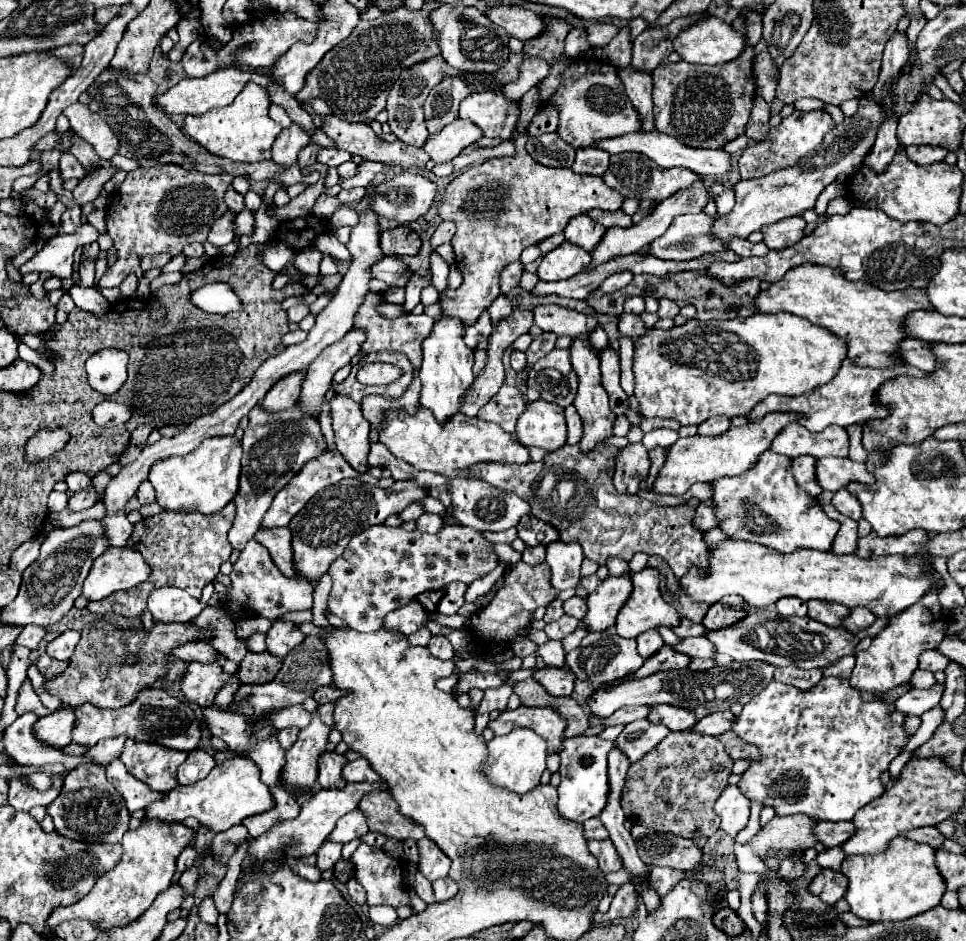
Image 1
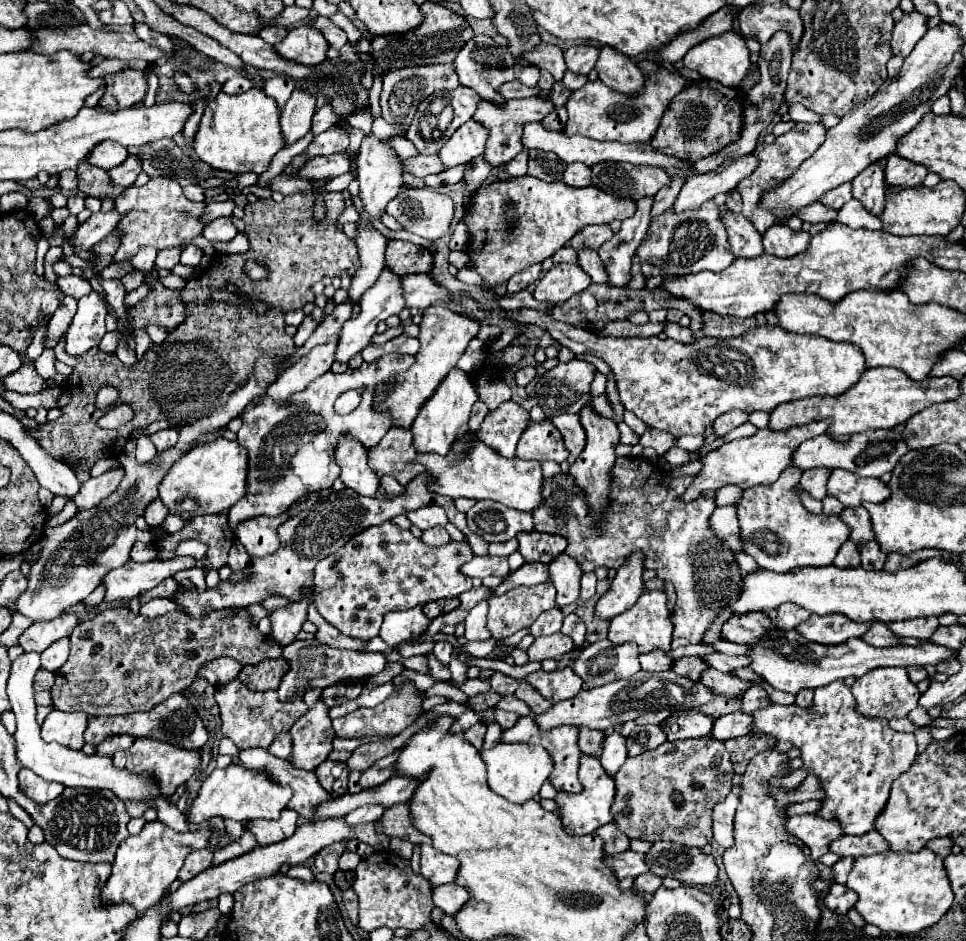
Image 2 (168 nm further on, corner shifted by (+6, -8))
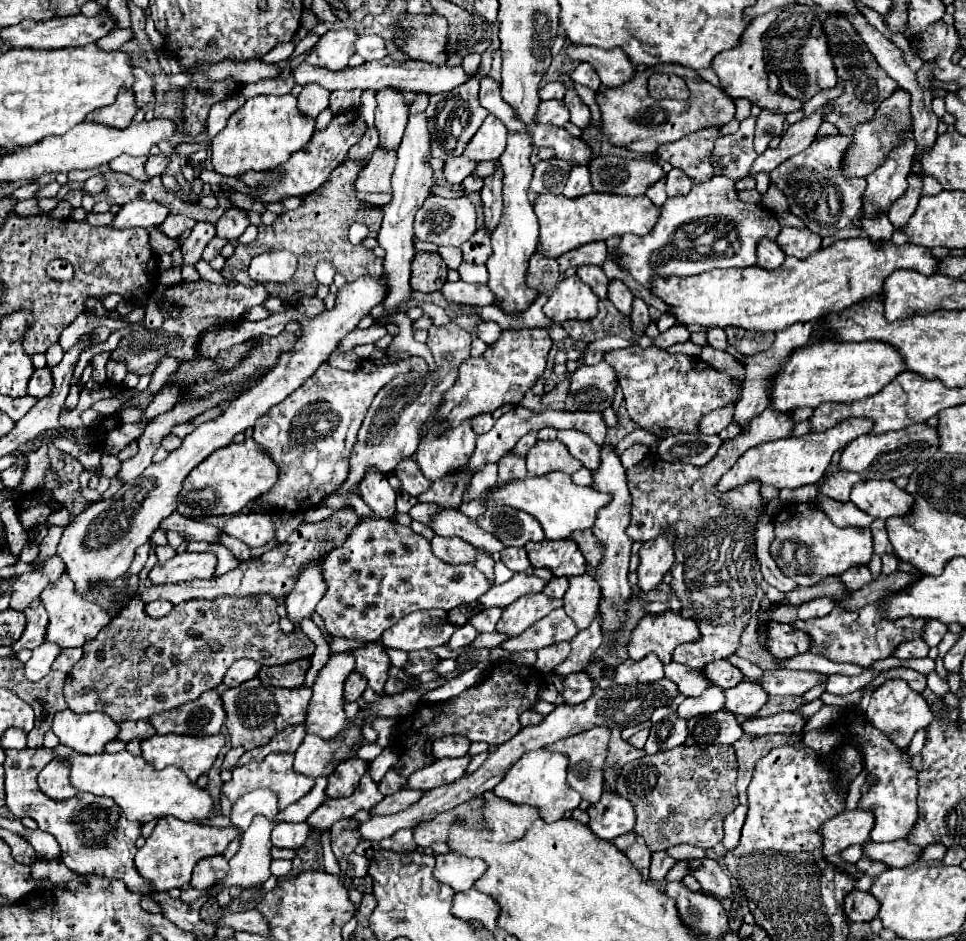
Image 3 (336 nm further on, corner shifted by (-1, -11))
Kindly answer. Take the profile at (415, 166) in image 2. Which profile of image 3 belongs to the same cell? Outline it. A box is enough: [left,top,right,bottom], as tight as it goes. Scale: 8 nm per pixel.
[443,157,475,185]

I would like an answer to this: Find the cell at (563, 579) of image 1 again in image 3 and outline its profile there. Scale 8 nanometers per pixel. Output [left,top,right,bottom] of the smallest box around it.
[563,573,601,629]

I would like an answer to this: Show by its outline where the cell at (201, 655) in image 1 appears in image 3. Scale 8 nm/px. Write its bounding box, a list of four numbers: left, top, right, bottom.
[223,659,261,687]

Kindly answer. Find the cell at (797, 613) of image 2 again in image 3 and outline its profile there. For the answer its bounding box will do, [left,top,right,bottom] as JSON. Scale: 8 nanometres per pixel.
[797,597,835,621]

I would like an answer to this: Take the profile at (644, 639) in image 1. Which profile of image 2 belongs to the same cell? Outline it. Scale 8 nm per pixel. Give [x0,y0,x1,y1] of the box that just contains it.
[640,650,674,672]

